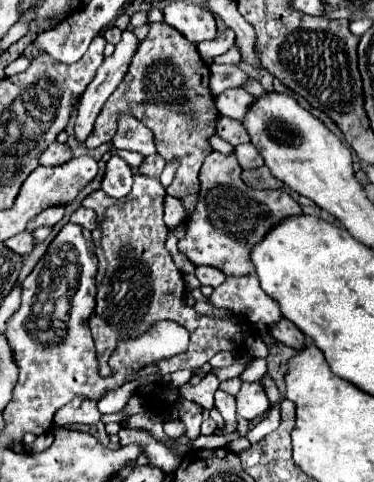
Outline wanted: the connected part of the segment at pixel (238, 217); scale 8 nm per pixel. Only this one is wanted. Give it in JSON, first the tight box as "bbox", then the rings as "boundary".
{"bbox":[179,152,301,274],"boundary":[[[211,152],[199,172],[199,198],[197,206],[193,210],[193,216],[185,218],[185,238],[179,240],[179,250],[195,264],[195,266],[213,266],[219,268],[225,274],[251,274],[253,264],[249,260],[249,248],[253,242],[261,240],[261,236],[273,226],[273,222],[283,220],[285,216],[295,216],[301,214],[301,206],[285,192],[285,190],[253,190],[241,180],[241,166],[235,158],[235,154],[221,154],[221,152]]]}

